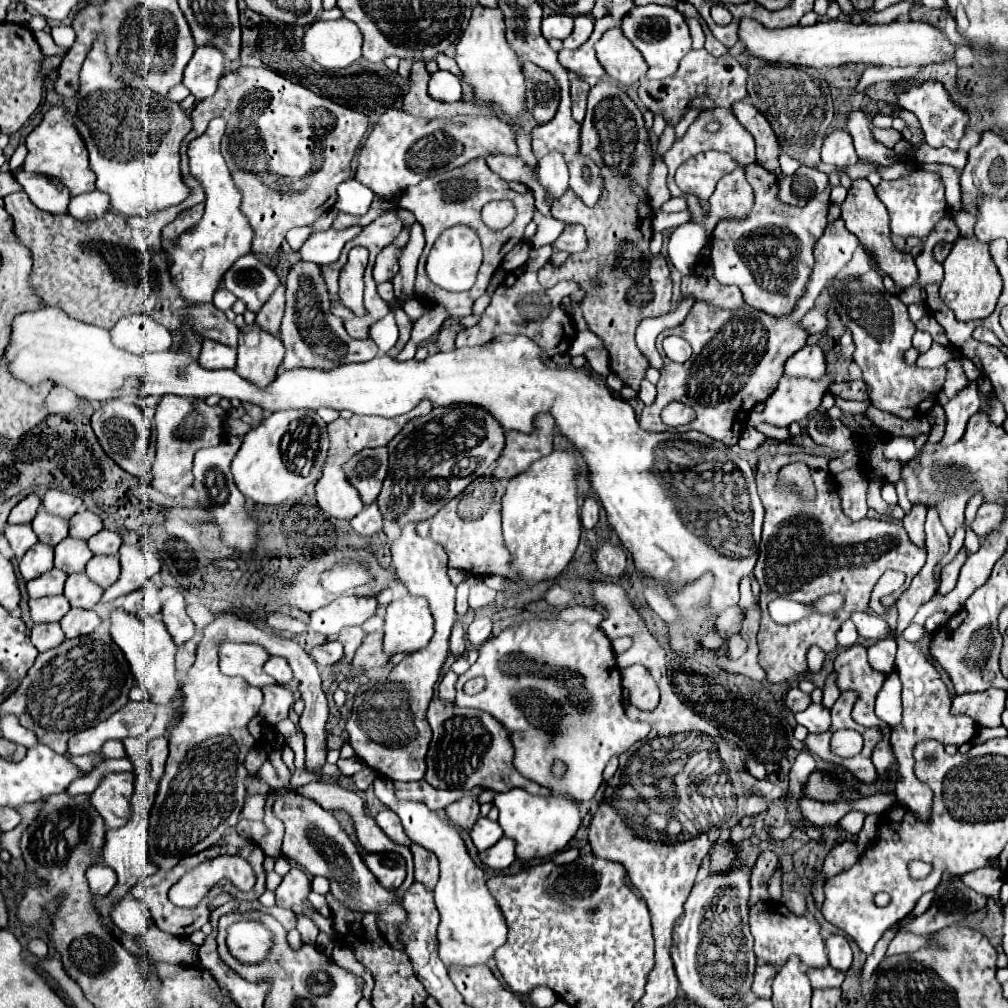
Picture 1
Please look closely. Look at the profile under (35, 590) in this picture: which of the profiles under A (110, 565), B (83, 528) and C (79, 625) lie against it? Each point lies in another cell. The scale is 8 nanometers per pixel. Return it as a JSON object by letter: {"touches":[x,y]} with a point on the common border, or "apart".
{"A":"apart","B":"apart","C":"apart"}

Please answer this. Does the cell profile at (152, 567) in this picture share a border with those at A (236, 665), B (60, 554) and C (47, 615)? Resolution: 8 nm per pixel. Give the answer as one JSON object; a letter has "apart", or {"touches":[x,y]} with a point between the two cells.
{"A":"apart","B":"apart","C":"apart"}

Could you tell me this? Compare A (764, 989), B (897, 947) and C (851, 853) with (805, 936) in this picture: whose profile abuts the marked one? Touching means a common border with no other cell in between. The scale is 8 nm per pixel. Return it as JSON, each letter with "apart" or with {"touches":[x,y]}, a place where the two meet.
{"A":{"touches":[767,963]},"B":"apart","C":"apart"}

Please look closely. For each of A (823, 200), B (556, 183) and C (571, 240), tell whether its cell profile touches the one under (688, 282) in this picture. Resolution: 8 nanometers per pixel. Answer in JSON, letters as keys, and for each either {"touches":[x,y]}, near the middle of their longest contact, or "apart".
{"A":{"touches":[724,283]},"B":"apart","C":"apart"}

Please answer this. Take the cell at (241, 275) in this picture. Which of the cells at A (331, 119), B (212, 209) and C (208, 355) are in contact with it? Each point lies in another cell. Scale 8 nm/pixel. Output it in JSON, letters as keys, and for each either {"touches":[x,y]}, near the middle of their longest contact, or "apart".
{"A":{"touches":[259,256]},"B":{"touches":[231,266]},"C":"apart"}

